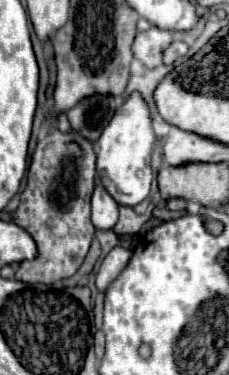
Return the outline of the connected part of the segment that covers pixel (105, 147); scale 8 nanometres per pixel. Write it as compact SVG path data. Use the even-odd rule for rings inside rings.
M131 92L127 100L117 108L115 118L107 124L97 141L97 172L107 192L121 206L135 206L149 196L153 180L151 150L155 144L155 132L151 126L151 114L147 102L139 92Z

